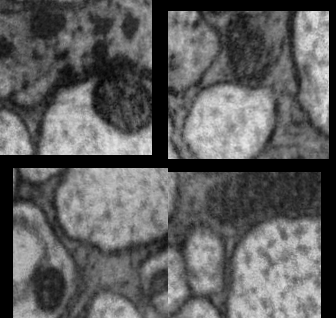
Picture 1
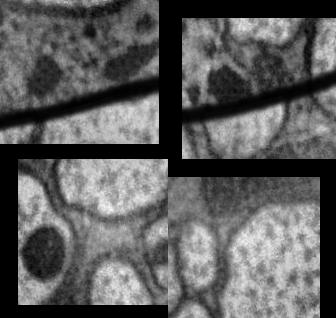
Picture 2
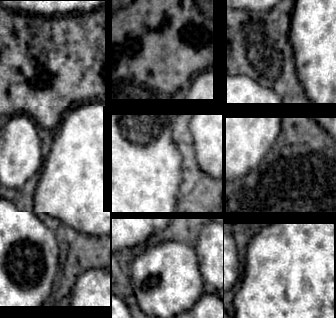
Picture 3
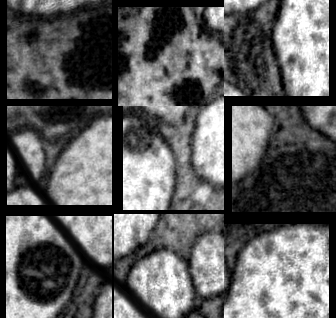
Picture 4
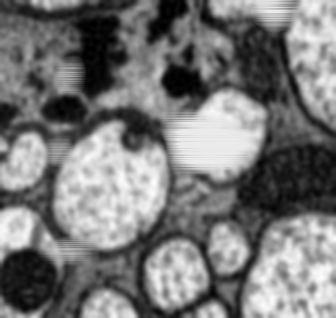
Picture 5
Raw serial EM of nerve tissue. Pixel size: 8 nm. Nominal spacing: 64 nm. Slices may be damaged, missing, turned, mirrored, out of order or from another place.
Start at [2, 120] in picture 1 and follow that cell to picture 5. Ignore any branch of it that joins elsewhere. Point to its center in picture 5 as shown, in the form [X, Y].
[22, 169]

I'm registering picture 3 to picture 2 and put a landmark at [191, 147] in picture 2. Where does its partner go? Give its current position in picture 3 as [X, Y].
[180, 158]

